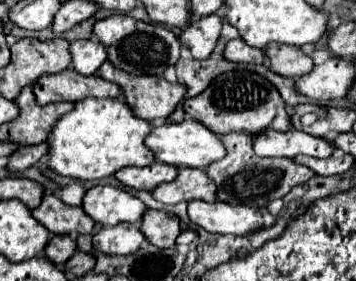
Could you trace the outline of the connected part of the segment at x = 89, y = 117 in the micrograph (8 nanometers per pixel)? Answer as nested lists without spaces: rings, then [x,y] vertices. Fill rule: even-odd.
[[[81,99],[75,103],[75,109],[63,115],[51,131],[49,167],[71,179],[93,181],[113,175],[129,165],[151,165],[155,163],[155,155],[147,151],[147,145],[143,145],[143,139],[151,133],[151,129],[153,123],[135,117],[125,99]]]

